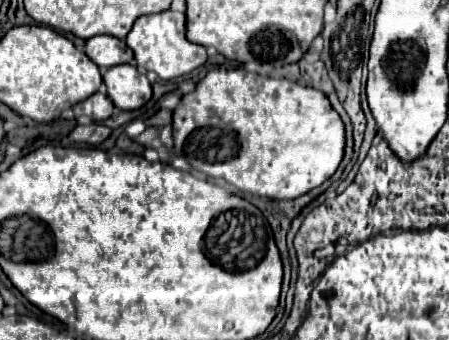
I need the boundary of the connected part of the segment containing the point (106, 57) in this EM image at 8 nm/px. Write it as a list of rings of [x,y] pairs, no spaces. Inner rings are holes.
[[[95,36],[85,42],[85,54],[97,64],[97,66],[117,66],[133,60],[133,54],[125,40],[115,36]]]

